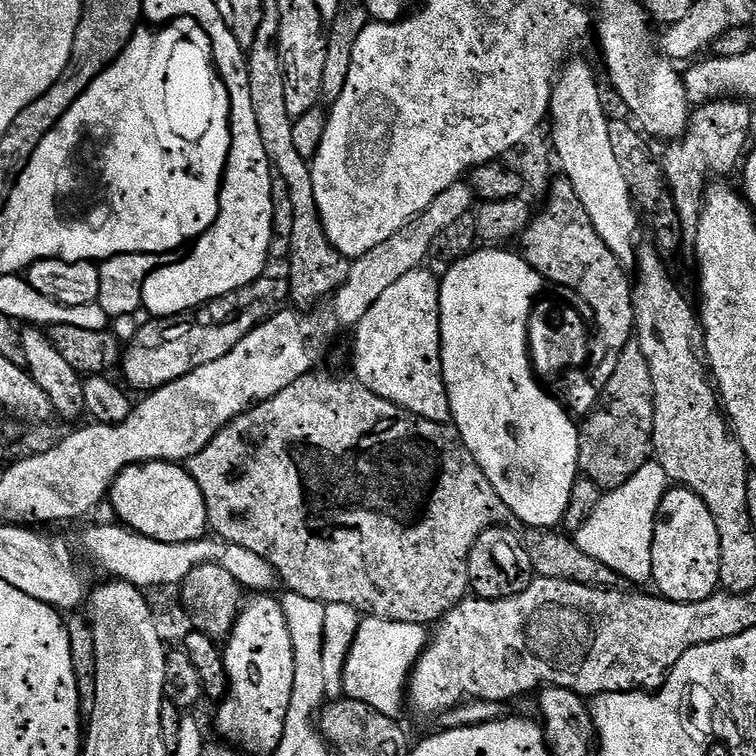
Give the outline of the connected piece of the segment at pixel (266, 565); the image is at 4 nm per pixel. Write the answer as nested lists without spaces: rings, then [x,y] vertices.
[[[102,524],[92,527],[84,536],[84,546],[91,558],[106,572],[107,575],[126,581],[142,590],[149,590],[154,586],[173,586],[183,583],[183,580],[189,576],[190,570],[196,569],[204,564],[217,564],[221,561],[226,570],[230,570],[230,574],[234,574],[236,581],[240,583],[241,589],[247,590],[252,594],[268,594],[273,591],[272,587],[277,587],[278,577],[276,571],[270,566],[270,562],[266,562],[266,558],[258,558],[258,554],[254,554],[250,550],[246,550],[240,544],[229,544],[223,550],[224,557],[220,557],[221,543],[214,538],[201,538],[199,540],[191,540],[186,543],[162,543],[154,539],[148,539],[145,536],[138,535],[130,528],[120,524]]]

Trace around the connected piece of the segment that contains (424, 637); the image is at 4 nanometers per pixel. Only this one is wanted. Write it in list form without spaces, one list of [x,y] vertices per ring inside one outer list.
[[[377,616],[361,619],[344,667],[343,695],[349,700],[366,702],[366,706],[378,710],[378,714],[399,717],[399,712],[406,708],[408,677],[421,652],[427,648],[429,639],[429,629],[422,624],[390,622]]]

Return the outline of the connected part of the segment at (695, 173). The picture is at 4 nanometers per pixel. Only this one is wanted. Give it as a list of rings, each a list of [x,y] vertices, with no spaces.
[[[721,98],[712,100],[708,104],[699,105],[688,117],[688,130],[679,142],[672,142],[662,152],[662,167],[664,181],[672,191],[672,201],[676,207],[678,228],[685,237],[696,235],[696,227],[700,221],[700,211],[704,208],[704,193],[710,183],[710,178],[724,178],[727,172],[737,171],[738,165],[745,159],[748,144],[748,131],[752,128],[751,103],[740,98]]]

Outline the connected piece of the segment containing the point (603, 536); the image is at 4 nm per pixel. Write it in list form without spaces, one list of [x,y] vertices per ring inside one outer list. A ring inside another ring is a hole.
[[[649,462],[642,466],[642,470],[638,470],[638,474],[634,474],[622,486],[605,491],[600,497],[598,506],[594,510],[594,514],[590,514],[590,518],[586,518],[586,522],[581,528],[575,532],[574,539],[578,546],[582,546],[582,550],[586,550],[586,554],[590,554],[590,558],[598,558],[598,562],[602,562],[602,566],[610,566],[610,570],[614,570],[625,581],[633,580],[633,585],[644,586],[652,579],[652,539],[654,538],[654,522],[658,514],[658,506],[662,502],[662,498],[668,493],[670,481],[666,470],[662,470],[662,466],[655,462]]]

